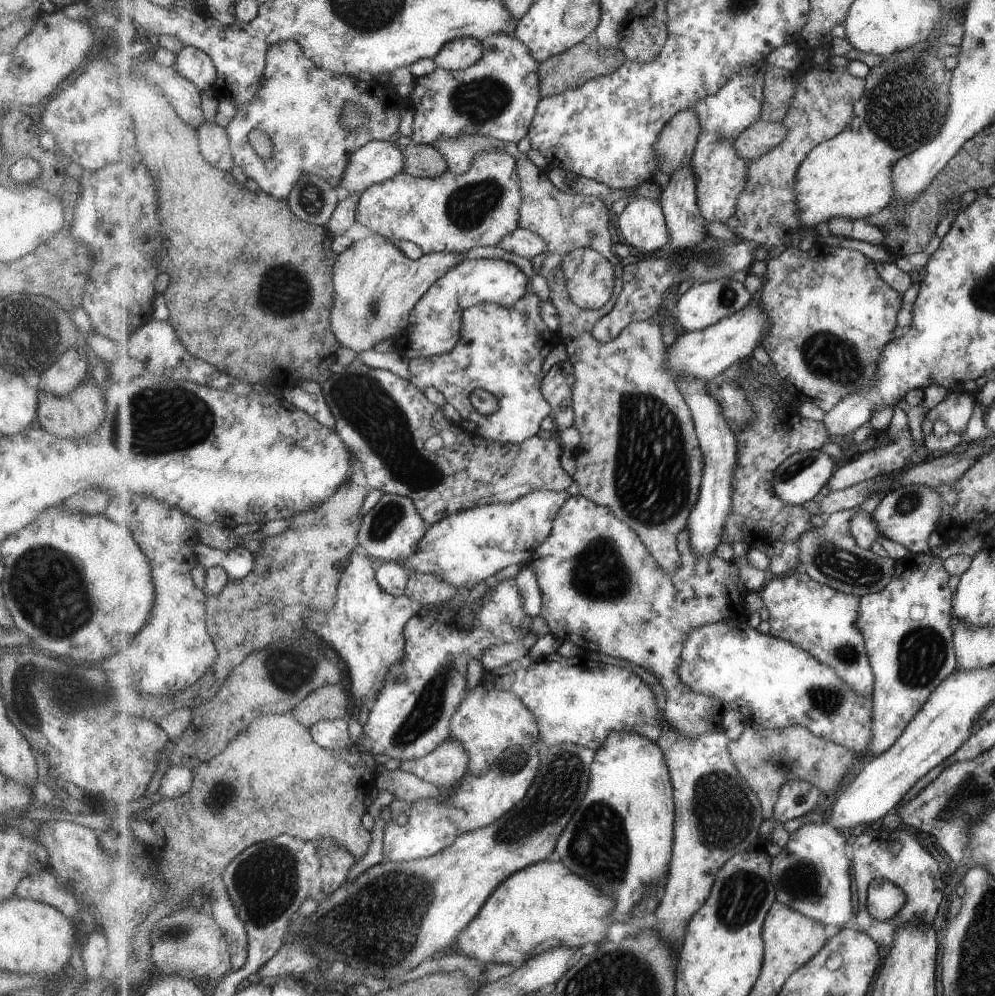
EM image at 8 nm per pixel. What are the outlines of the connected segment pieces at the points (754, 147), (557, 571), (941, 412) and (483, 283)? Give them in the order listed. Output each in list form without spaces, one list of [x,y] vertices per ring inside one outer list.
[[[761,118],[740,134],[736,140],[736,149],[746,161],[756,161],[787,137],[788,126],[783,121],[774,123]]]
[[[579,494],[570,497],[557,513],[550,537],[537,547],[531,564],[542,590],[540,616],[546,620],[550,634],[561,644],[577,644],[583,653],[601,652],[617,656],[653,674],[666,692],[662,709],[668,724],[696,739],[705,733],[723,730],[727,709],[723,702],[708,697],[708,694],[696,693],[681,680],[684,648],[693,630],[723,621],[733,610],[740,610],[743,594],[739,586],[740,566],[733,560],[726,562],[716,555],[699,556],[694,553],[690,540],[688,529],[677,534],[675,546],[681,554],[681,562],[675,573],[667,573],[632,527],[618,519],[612,510]]]
[[[959,391],[949,392],[942,402],[927,412],[925,418],[932,422],[937,418],[941,419],[949,424],[952,432],[960,434],[967,428],[977,404],[974,395]]]
[[[501,258],[465,259],[448,270],[425,293],[412,310],[409,326],[397,338],[399,355],[410,361],[450,353],[461,338],[464,312],[479,303],[493,303],[510,307],[519,302],[529,288],[529,276],[513,262]]]

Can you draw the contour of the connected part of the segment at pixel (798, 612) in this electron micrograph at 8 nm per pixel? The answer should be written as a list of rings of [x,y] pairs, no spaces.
[[[803,568],[792,575],[777,577],[761,591],[770,613],[769,634],[791,641],[821,659],[821,662],[834,666],[841,678],[859,694],[872,696],[876,678],[864,634],[858,626],[862,597],[814,581]]]

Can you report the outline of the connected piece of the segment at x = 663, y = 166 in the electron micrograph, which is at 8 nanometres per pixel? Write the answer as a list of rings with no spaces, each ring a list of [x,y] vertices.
[[[693,107],[676,114],[665,125],[656,144],[656,152],[660,157],[657,180],[662,187],[668,186],[672,176],[681,167],[692,162],[700,134],[700,118]]]

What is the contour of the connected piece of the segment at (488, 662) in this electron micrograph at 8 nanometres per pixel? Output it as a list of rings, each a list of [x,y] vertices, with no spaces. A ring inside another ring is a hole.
[[[529,633],[525,639],[516,643],[501,643],[492,647],[480,660],[487,672],[510,665],[512,662],[521,660],[539,640],[537,634]]]

